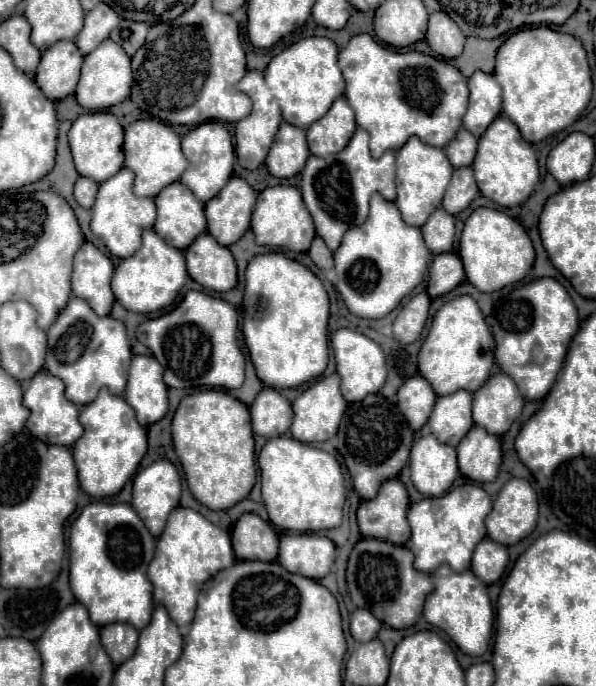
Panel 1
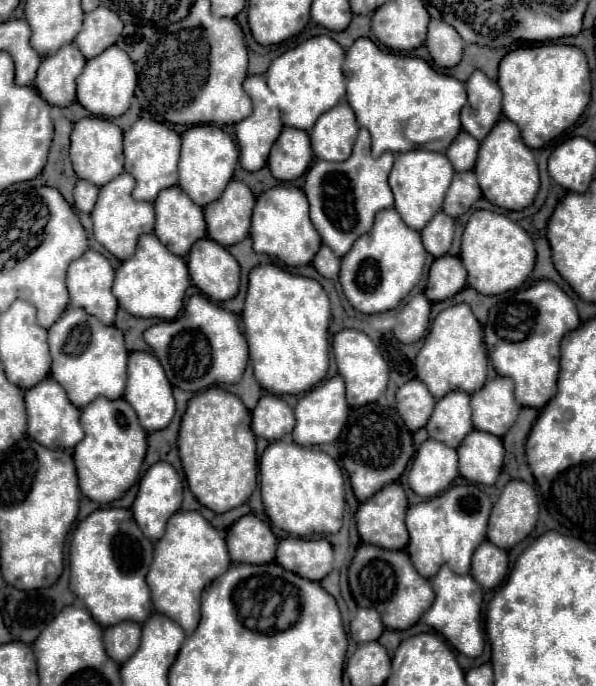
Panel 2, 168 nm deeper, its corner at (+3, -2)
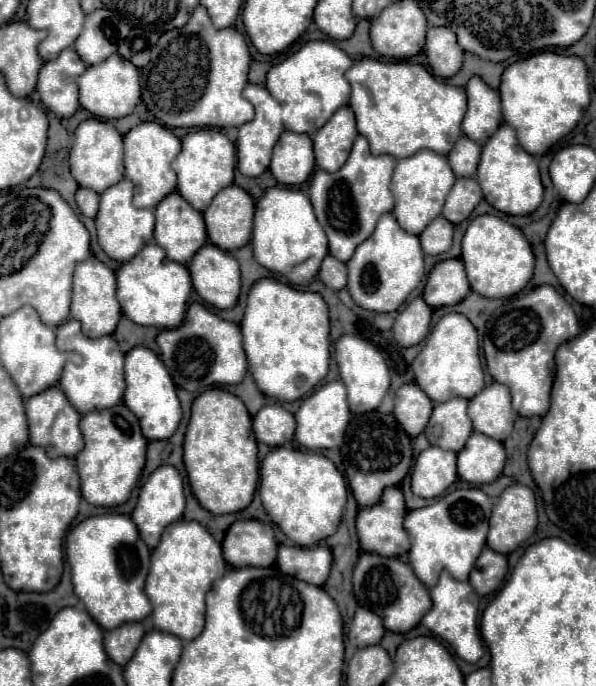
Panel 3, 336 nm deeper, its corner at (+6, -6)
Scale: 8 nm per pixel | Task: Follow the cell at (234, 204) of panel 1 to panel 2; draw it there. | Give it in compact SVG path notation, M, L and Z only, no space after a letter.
M232 179L220 199L204 207L208 237L220 243L222 247L240 243L248 235L252 209L252 191L242 181Z

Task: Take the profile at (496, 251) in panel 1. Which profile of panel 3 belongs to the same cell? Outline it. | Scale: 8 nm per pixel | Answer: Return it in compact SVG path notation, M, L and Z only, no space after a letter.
M479 215L471 221L463 235L465 271L471 289L483 297L509 297L519 293L533 277L533 251L521 229L497 215Z

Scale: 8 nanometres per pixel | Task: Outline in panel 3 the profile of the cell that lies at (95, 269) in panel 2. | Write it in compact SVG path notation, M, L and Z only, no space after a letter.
M95 257L79 263L73 275L73 303L71 303L71 317L83 323L83 331L97 339L99 335L113 335L119 319L121 307L115 297L115 273Z

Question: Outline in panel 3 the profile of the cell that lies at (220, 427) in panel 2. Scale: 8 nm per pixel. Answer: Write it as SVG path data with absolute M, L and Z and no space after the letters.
M207 389L193 401L183 461L191 489L207 511L223 515L249 507L259 481L259 459L257 441L251 435L251 415L239 397L223 389Z

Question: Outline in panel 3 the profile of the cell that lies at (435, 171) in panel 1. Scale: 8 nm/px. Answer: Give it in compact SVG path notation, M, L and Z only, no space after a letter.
M423 149L411 157L399 159L395 173L393 173L393 183L391 183L391 193L395 197L393 215L395 215L397 223L407 233L419 235L419 231L423 231L423 227L427 227L427 223L431 223L431 219L441 215L445 197L449 195L453 183L455 183L455 173L451 171L445 155Z

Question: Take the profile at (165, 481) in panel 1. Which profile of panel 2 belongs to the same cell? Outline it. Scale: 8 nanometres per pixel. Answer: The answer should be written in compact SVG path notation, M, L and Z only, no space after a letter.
M160 461L160 463L152 465L142 475L140 485L138 485L138 495L136 495L134 505L132 505L132 513L134 513L138 527L142 527L142 533L148 539L158 541L162 537L162 531L166 529L168 517L180 509L180 503L182 503L182 479L178 477L176 469L170 463Z

